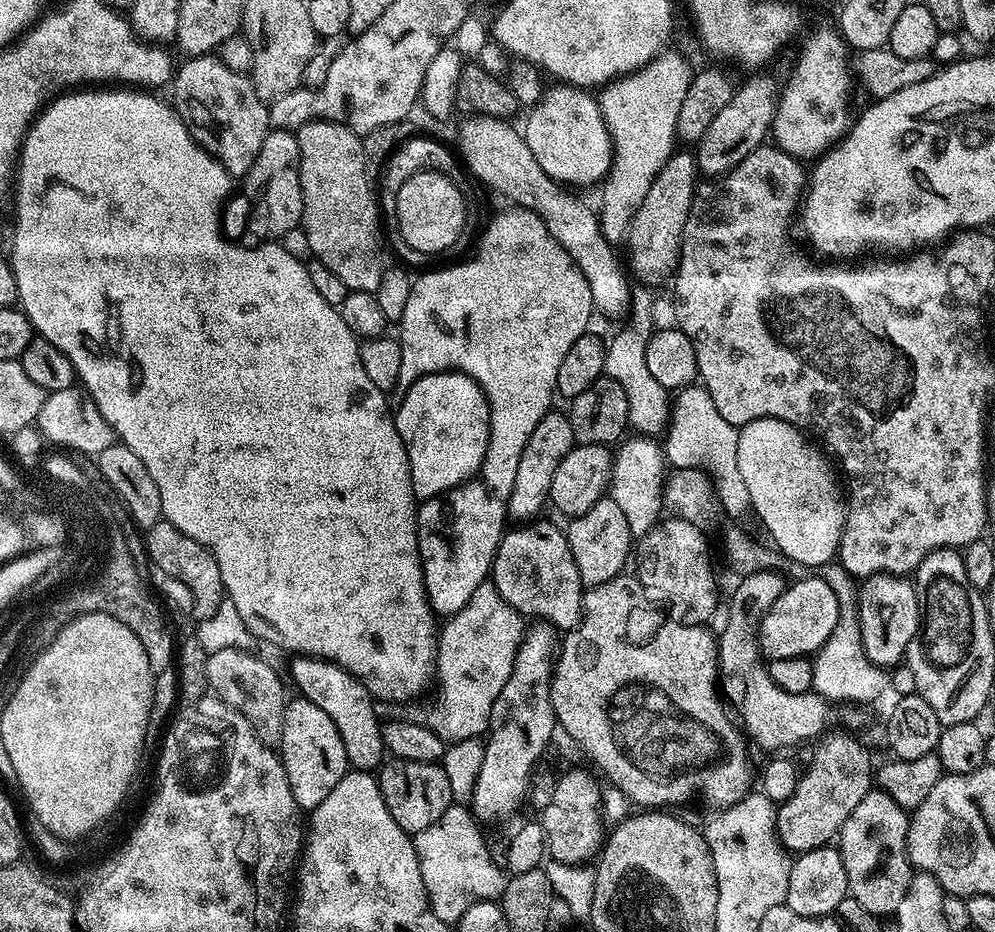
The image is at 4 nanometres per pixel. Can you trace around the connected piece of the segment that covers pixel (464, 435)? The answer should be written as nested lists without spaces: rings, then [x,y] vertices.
[[[435,372],[416,380],[403,396],[394,419],[406,446],[417,499],[443,495],[473,477],[488,445],[488,402],[480,385],[461,372]]]

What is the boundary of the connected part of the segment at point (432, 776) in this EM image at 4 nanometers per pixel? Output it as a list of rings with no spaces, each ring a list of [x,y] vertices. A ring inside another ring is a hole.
[[[392,758],[379,769],[378,779],[386,810],[390,810],[390,818],[394,818],[404,832],[415,834],[426,830],[426,826],[434,826],[434,822],[452,807],[452,780],[444,766],[440,762],[427,764]]]

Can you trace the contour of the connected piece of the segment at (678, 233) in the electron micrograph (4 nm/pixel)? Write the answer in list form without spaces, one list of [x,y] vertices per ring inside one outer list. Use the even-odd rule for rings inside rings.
[[[677,151],[668,159],[666,166],[662,166],[646,198],[642,198],[642,206],[638,206],[626,233],[626,264],[631,275],[644,283],[641,285],[652,286],[648,284],[660,284],[663,280],[671,281],[675,277],[676,269],[680,267],[680,243],[684,237],[686,218],[692,209],[696,176],[698,169],[695,155],[691,151]]]

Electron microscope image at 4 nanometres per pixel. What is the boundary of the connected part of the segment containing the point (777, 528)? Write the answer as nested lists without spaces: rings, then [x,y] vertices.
[[[773,416],[743,425],[739,431],[738,467],[742,472],[742,480],[750,490],[751,511],[760,515],[765,530],[772,535],[781,554],[789,556],[794,563],[805,564],[808,570],[816,570],[829,563],[839,553],[846,515],[846,500],[840,497],[840,488],[832,473],[833,461],[796,425],[775,420]]]

